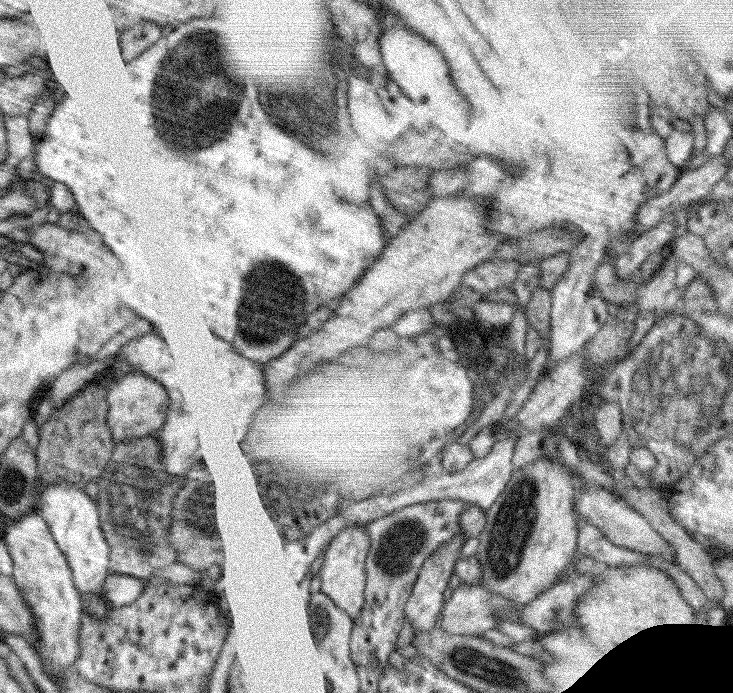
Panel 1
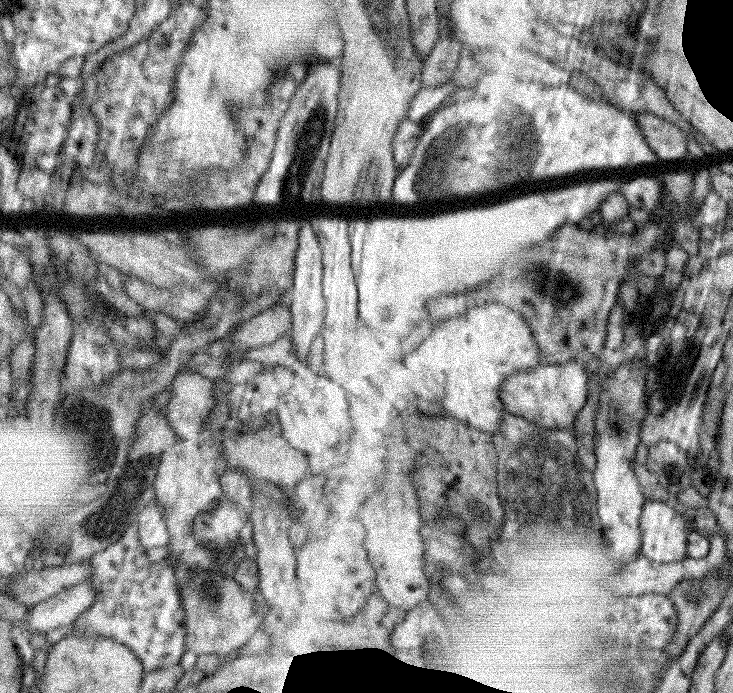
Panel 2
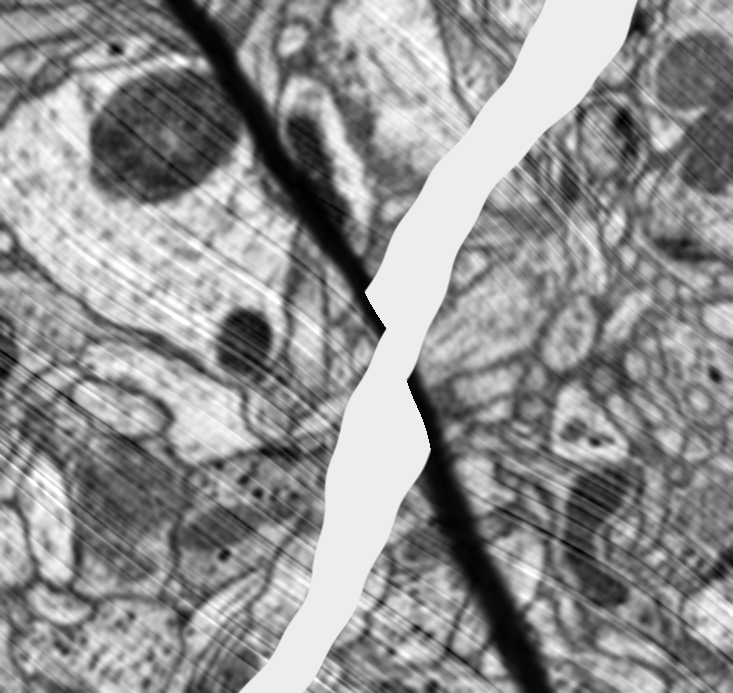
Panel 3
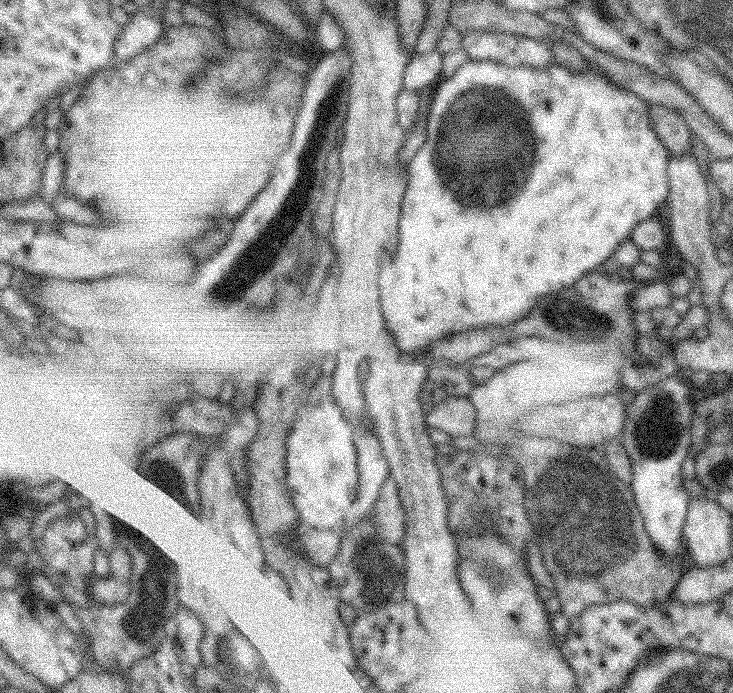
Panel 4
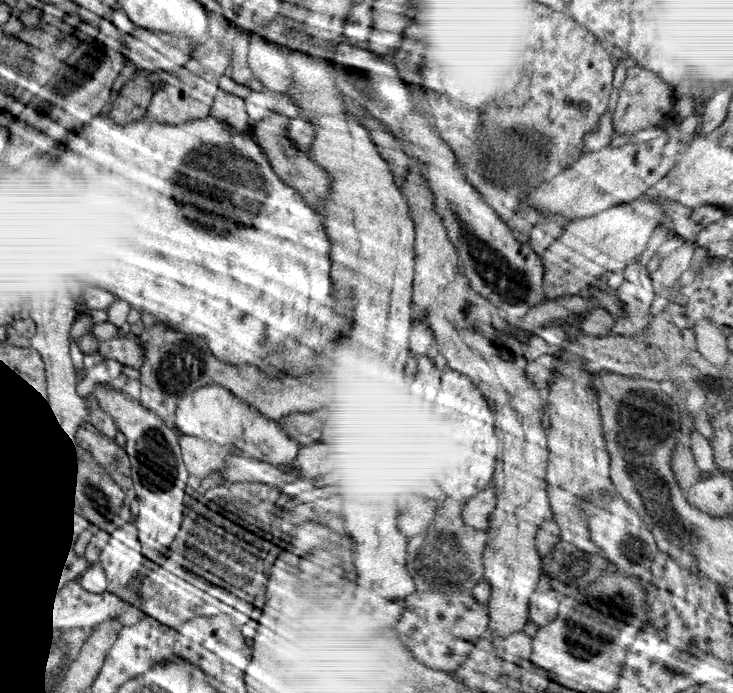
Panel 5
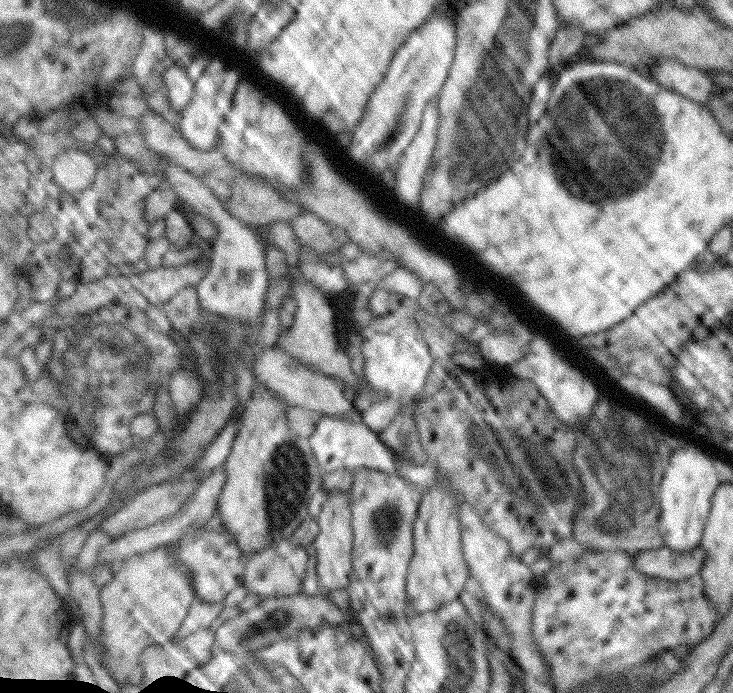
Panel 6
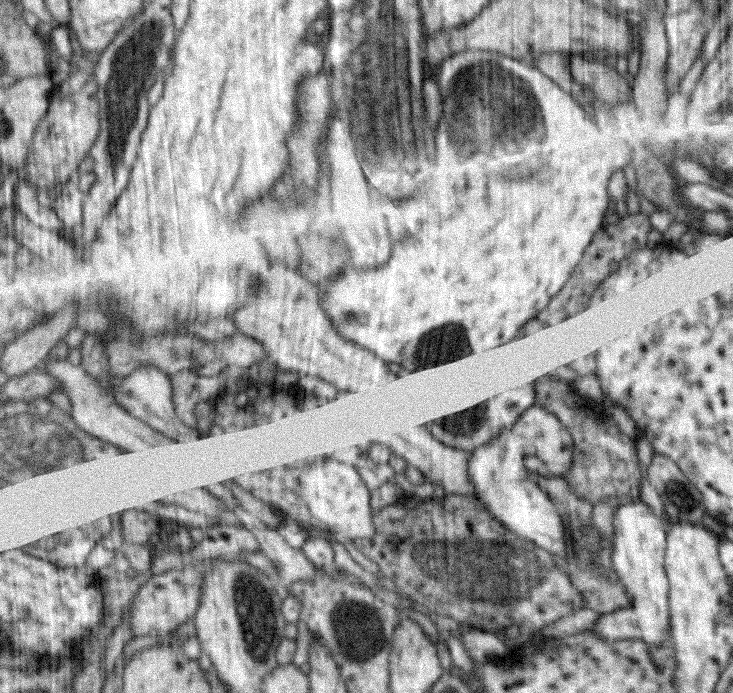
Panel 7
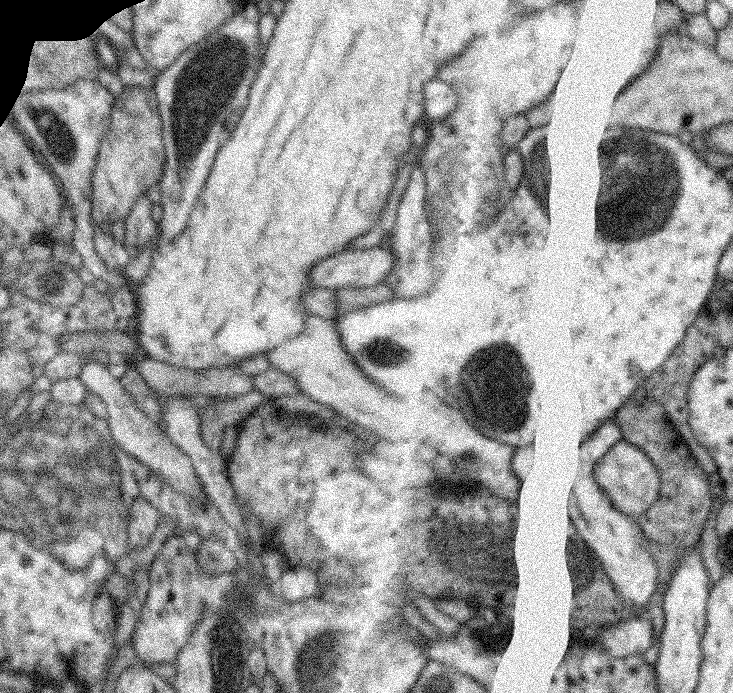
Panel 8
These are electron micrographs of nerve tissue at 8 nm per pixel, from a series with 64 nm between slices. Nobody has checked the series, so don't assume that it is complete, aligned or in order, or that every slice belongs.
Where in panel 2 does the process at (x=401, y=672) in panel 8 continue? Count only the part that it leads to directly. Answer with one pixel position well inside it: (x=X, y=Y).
(x=358, y=186)

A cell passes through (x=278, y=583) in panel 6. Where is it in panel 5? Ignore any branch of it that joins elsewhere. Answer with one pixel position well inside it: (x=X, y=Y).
(x=581, y=650)

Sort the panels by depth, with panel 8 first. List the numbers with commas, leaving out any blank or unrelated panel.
8, 7, 1, 6, 3, 2, 4, 5

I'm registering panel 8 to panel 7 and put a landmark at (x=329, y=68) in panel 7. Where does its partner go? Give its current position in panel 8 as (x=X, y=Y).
(x=422, y=168)

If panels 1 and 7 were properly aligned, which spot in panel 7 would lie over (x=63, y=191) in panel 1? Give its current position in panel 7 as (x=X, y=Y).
(x=620, y=184)

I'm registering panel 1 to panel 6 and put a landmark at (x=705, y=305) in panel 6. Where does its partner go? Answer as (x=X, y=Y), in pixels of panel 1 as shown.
(x=74, y=263)

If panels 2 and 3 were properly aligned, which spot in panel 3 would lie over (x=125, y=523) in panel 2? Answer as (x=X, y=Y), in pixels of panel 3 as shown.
(x=579, y=593)

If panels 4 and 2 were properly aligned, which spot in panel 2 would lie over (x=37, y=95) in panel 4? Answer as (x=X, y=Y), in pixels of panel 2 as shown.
(x=53, y=59)

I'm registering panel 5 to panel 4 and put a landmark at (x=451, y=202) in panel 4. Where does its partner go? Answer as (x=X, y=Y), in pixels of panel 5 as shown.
(x=259, y=228)

